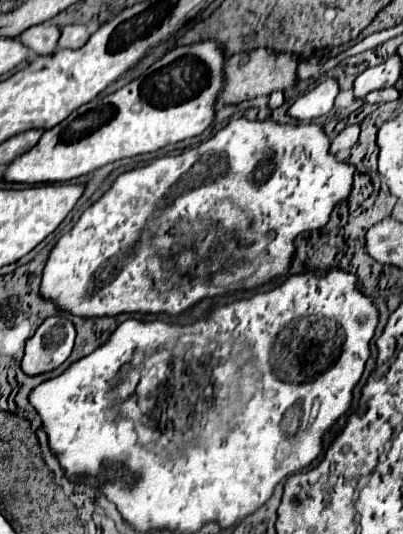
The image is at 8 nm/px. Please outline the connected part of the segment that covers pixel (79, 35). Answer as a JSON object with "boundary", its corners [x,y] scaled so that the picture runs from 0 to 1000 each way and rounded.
{"boundary":[[[159,49],[149,67],[149,90],[203,90],[208,79],[218,79],[223,60],[213,49]]]}

